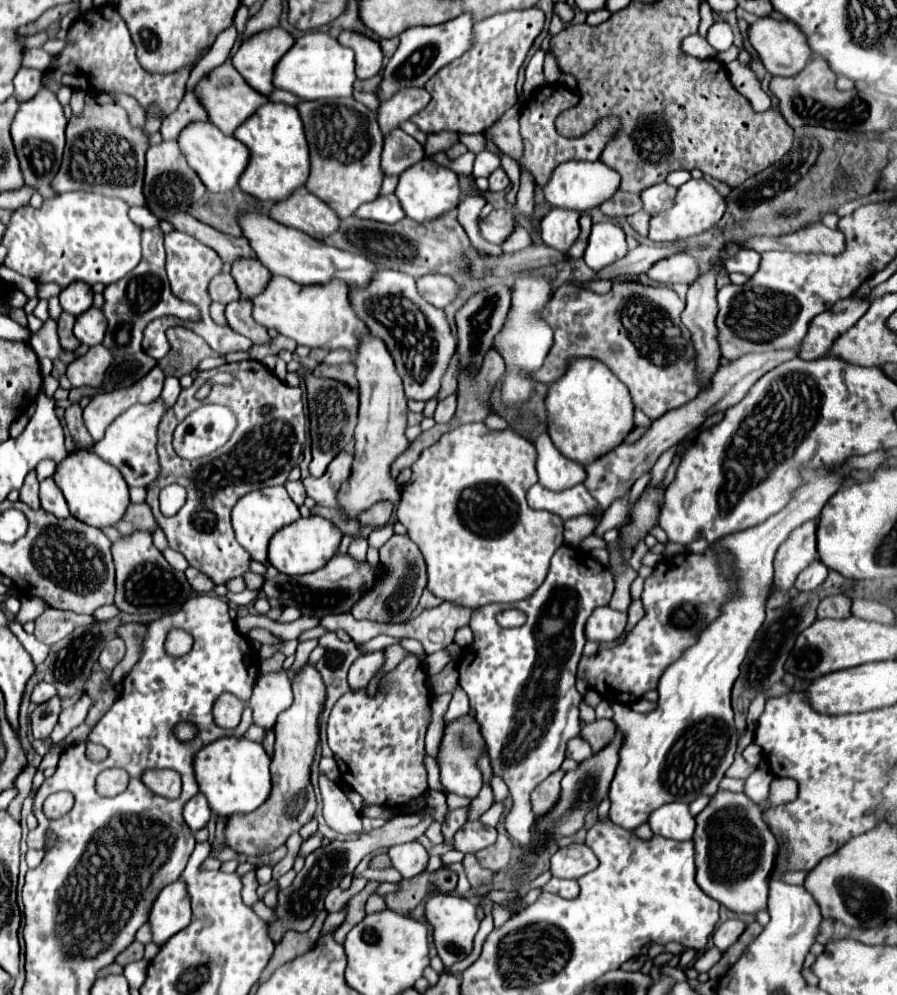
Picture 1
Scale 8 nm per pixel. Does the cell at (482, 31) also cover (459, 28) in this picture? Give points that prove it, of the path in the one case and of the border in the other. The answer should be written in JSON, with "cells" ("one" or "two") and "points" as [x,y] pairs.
{"cells":"two","points":[[424,87],[443,66],[453,62],[453,60],[469,51],[474,23]]}

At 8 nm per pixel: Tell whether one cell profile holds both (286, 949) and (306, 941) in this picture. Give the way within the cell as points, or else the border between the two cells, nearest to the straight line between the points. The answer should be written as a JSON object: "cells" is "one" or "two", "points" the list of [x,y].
{"cells":"one","points":[[296,947]]}

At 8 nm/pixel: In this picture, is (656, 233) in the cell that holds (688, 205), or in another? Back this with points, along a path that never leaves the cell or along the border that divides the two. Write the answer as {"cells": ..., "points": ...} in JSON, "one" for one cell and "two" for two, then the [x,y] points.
{"cells":"one","points":[[675,221]]}

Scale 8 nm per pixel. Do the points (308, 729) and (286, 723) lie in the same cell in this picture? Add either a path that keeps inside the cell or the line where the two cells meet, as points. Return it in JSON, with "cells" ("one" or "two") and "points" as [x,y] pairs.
{"cells":"one","points":[[297,729]]}

